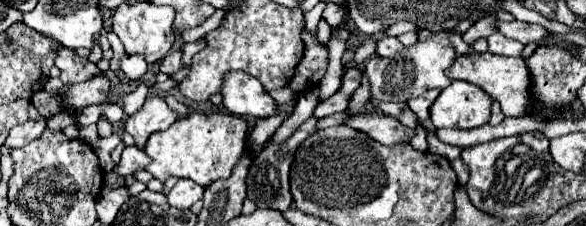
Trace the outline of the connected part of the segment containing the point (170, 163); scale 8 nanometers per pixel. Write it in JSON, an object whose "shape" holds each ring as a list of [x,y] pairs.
{"shape":[[[191,113],[189,117],[175,121],[169,129],[157,131],[149,137],[145,153],[153,159],[153,163],[147,165],[147,171],[159,181],[167,181],[169,177],[187,177],[207,187],[217,179],[231,177],[233,167],[245,153],[247,131],[247,121],[237,115]]]}

